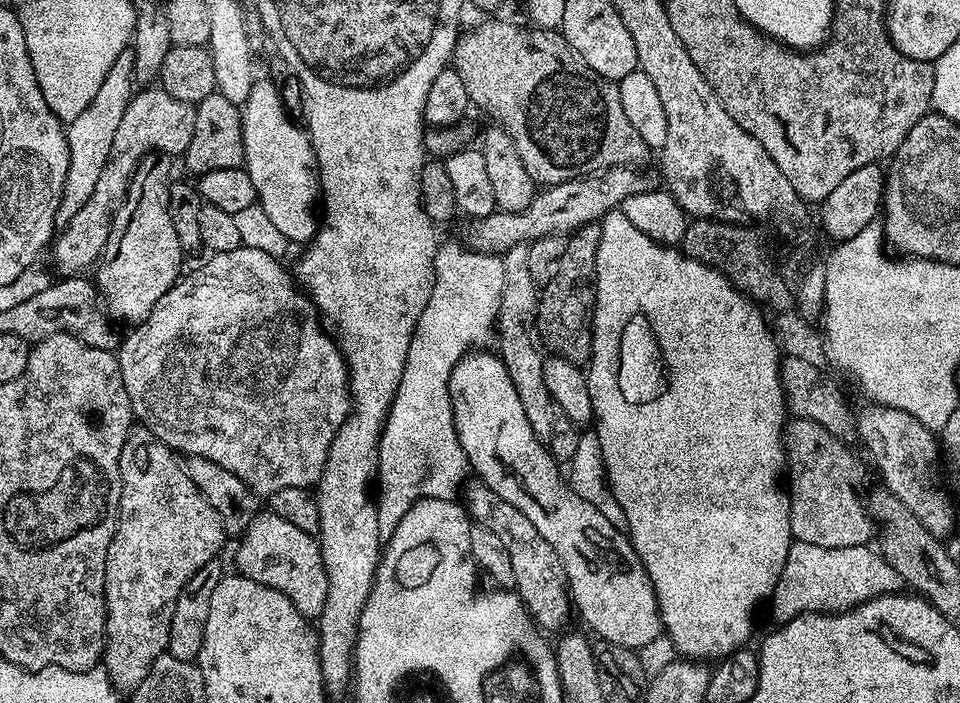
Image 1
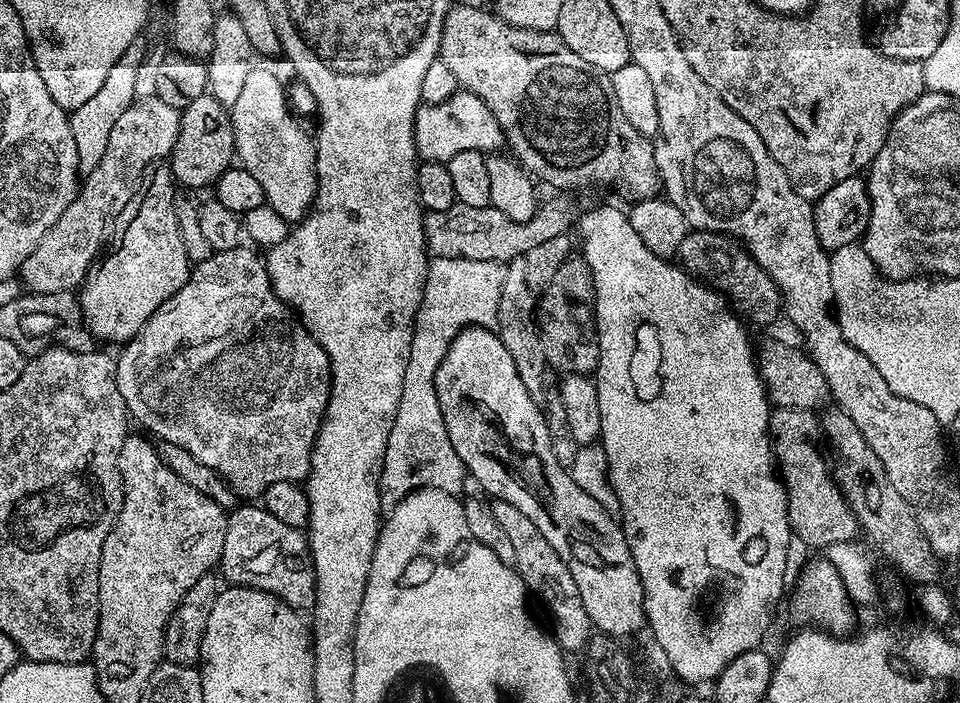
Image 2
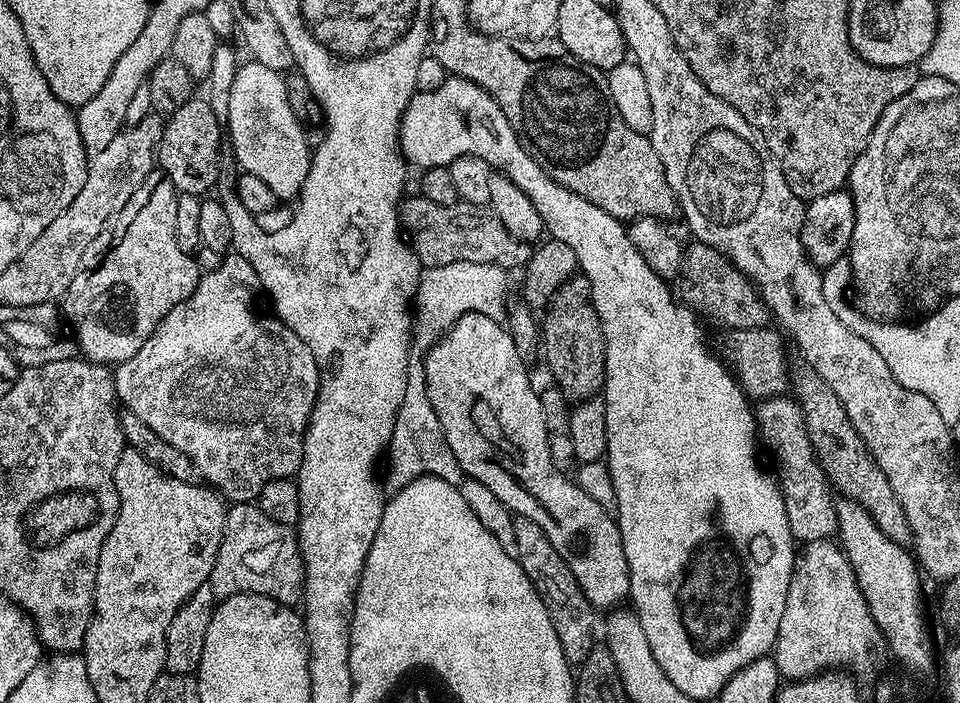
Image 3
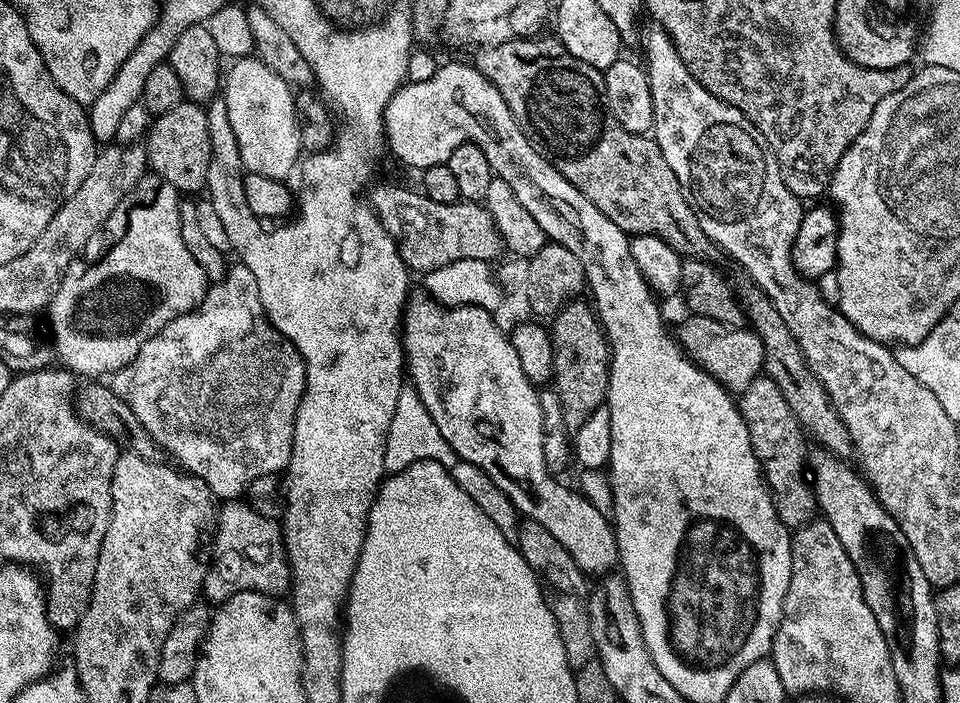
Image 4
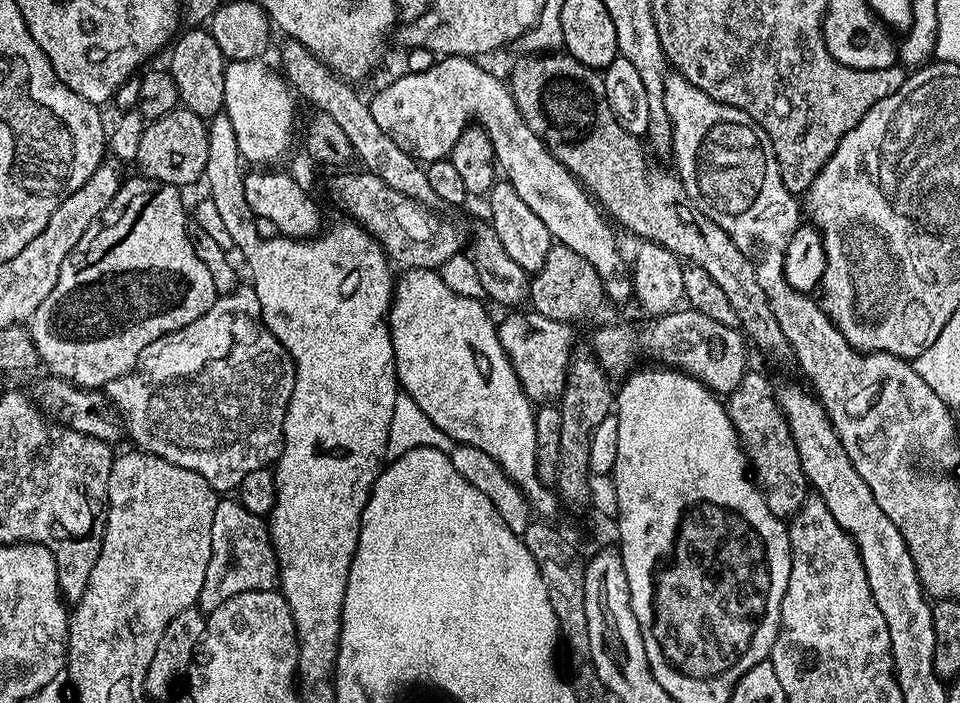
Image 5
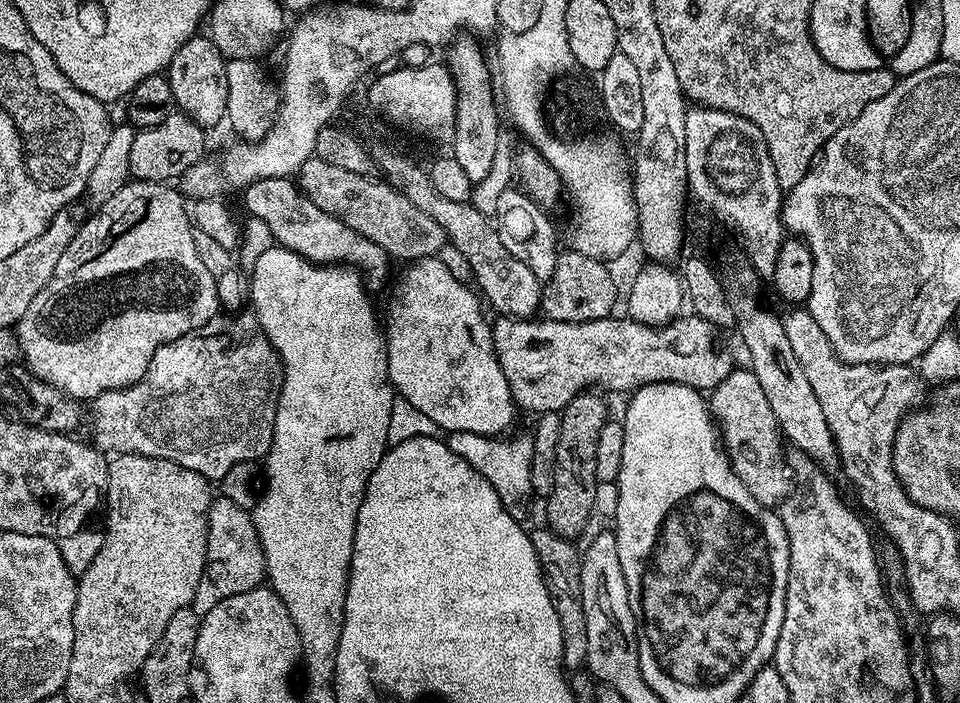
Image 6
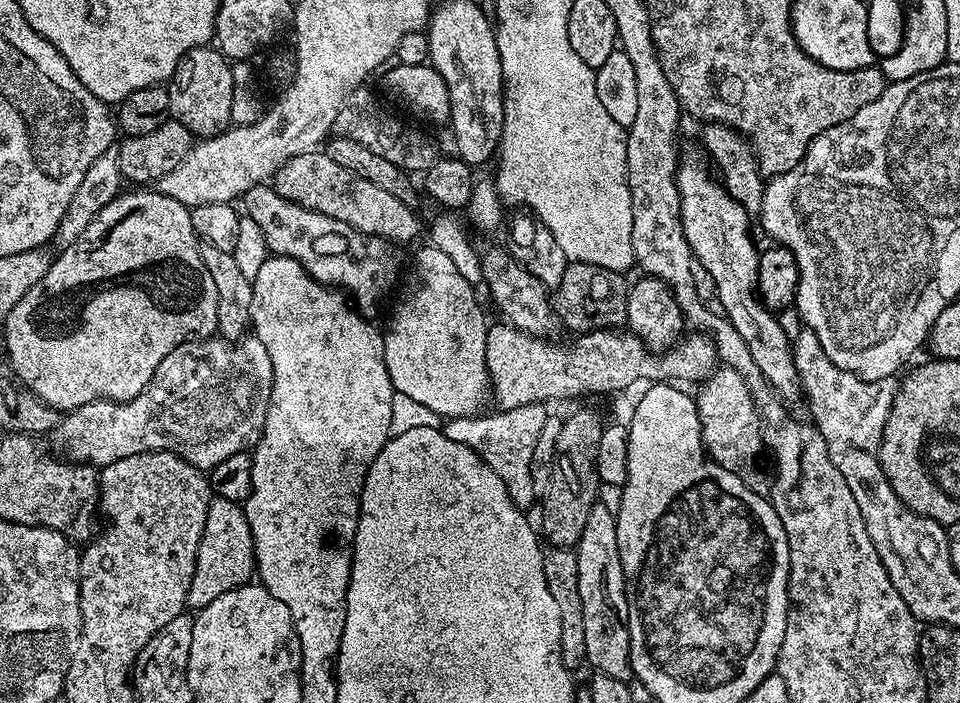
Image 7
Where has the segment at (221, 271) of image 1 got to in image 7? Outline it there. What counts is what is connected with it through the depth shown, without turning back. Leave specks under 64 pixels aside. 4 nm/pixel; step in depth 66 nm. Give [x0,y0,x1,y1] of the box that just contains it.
[50,334,274,470]

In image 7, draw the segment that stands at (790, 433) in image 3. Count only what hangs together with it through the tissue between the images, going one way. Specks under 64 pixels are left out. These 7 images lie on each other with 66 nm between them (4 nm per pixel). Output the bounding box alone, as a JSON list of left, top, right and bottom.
[695,366,770,496]

